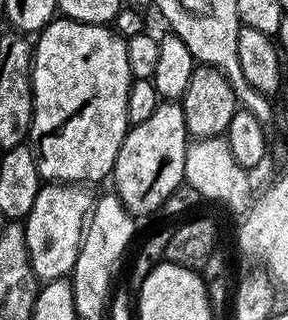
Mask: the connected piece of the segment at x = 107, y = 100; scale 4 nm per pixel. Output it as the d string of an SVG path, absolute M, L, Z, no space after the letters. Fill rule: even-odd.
M55 19L37 34L33 42L34 62L30 64L30 94L32 95L32 123L28 134L29 144L38 159L38 174L46 183L90 183L86 181L102 181L111 176L116 163L116 155L120 155L120 147L126 138L128 122L128 91L130 90L130 68L128 67L127 38L118 36L113 28L104 25L85 25L69 19Z

